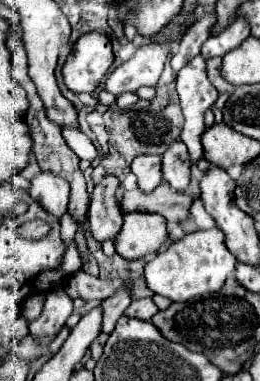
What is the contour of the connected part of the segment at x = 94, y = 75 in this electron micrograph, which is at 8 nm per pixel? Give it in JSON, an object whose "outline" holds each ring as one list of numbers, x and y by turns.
{"outline":[[85,33,73,45,61,69,65,85,73,93,91,93,113,63,111,37,105,33]]}

